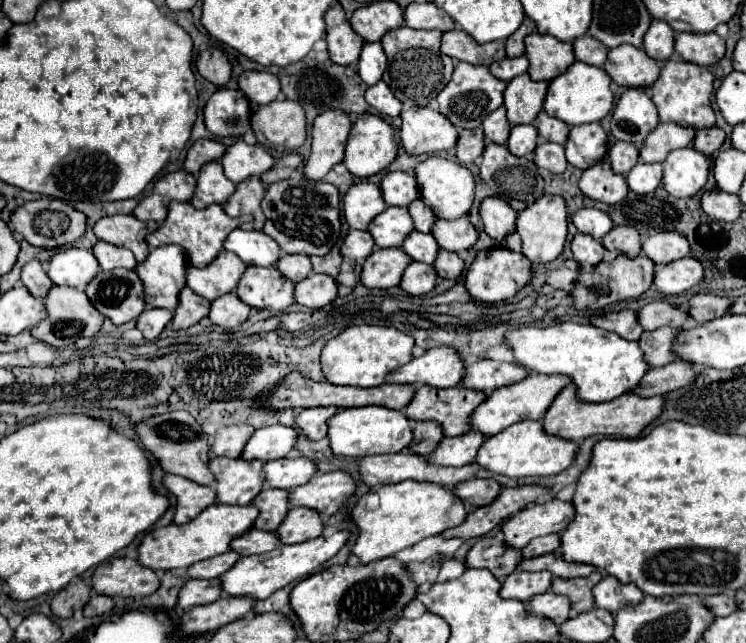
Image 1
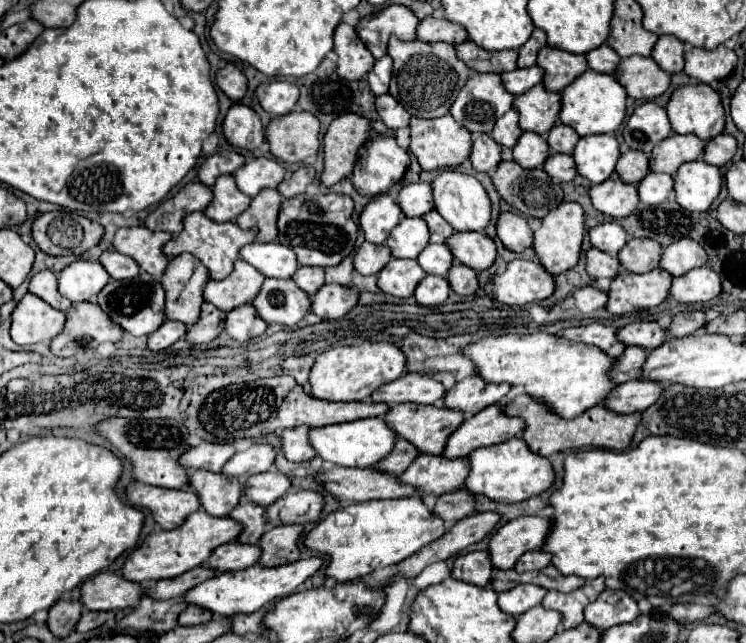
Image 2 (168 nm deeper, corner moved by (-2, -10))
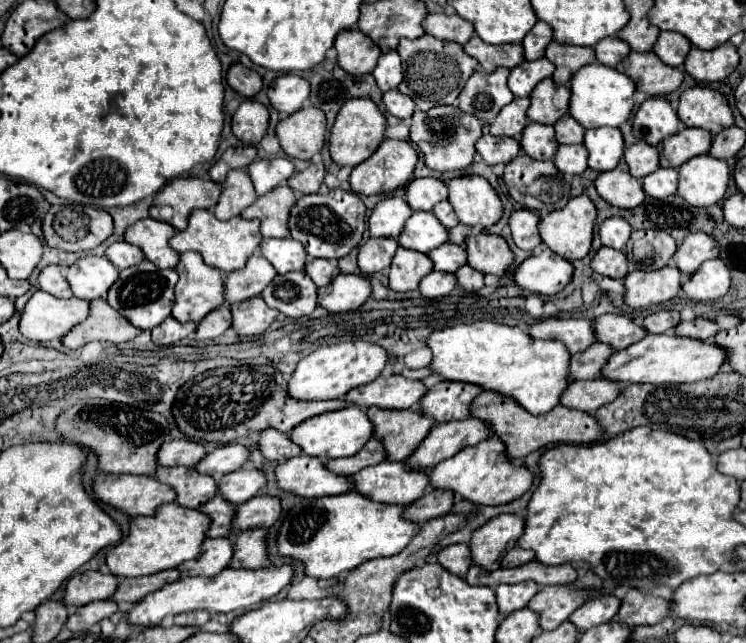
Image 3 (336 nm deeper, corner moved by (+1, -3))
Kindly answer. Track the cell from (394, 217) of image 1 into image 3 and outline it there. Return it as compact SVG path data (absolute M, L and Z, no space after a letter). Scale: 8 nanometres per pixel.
M413 213L403 227L403 235L399 235L397 243L405 249L413 249L419 253L427 253L443 243L447 243L447 229L437 221L437 217L429 213Z

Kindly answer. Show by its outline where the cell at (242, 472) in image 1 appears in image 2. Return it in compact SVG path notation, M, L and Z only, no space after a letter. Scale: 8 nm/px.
M194 470L188 478L200 498L200 506L212 516L228 516L228 512L238 504L242 496L242 486L238 478L224 474L210 474L208 470Z

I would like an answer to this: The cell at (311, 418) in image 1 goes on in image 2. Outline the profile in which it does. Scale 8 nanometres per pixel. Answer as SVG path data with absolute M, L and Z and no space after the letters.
M298 426L298 430L282 430L280 440L282 440L282 452L284 458L290 462L306 462L312 460L314 448L308 442L308 432L306 426Z

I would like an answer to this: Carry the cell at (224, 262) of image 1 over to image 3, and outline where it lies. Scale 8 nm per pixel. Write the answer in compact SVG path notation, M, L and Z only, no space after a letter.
M259 253L251 255L241 271L225 275L225 303L233 305L259 295L275 275L277 271L267 259L263 259Z

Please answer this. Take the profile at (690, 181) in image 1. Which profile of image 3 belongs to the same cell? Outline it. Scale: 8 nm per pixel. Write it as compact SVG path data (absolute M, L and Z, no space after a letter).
M699 155L679 169L677 195L695 207L709 207L723 199L729 183L729 167L711 155Z

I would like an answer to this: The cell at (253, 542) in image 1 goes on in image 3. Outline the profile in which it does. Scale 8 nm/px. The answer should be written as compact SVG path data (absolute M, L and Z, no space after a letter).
M229 537L205 539L203 545L201 545L199 559L191 559L187 563L181 563L179 571L183 571L185 575L213 577L213 575L221 573L229 565L233 553L235 553L233 539L229 539Z

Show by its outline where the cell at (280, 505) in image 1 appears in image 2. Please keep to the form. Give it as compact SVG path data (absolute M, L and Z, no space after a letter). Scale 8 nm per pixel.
M242 500L228 516L236 522L242 524L242 532L238 534L238 542L242 544L256 544L258 538L266 532L266 514L264 514L266 508L258 506L258 504L252 504L252 502L246 502Z

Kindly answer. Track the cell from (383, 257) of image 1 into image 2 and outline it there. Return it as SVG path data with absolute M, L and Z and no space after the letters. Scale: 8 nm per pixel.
M392 258L378 274L378 286L384 294L396 298L410 298L414 296L414 290L424 276L426 272L420 268L418 260Z

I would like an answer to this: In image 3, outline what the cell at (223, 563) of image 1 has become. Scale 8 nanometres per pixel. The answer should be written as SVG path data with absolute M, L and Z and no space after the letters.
M167 569L155 575L147 575L147 577L135 577L135 579L119 579L119 587L113 595L113 599L117 603L135 603L139 599L143 599L143 595L149 595L157 589L161 589L167 583L179 581L181 579L181 571L177 569Z

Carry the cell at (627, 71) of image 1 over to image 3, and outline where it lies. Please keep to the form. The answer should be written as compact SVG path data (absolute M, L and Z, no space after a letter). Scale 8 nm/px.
M631 51L619 65L617 71L633 79L637 91L647 95L667 95L675 91L683 81L683 71L665 65L655 53Z

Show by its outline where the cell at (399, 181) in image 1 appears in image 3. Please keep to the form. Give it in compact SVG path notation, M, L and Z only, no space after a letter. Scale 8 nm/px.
M435 177L413 179L405 189L405 199L413 211L431 211L433 205L447 199L445 183Z

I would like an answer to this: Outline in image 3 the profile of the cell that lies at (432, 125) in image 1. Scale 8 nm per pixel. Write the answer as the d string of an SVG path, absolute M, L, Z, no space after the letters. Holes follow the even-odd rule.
M455 105L433 107L427 113L423 113L423 111L415 111L413 113L411 141L423 153L425 165L429 169L435 169L435 171L461 171L461 169L467 169L467 165L473 161L475 141L481 137L481 127L483 127L483 123L477 117L463 113ZM435 119L437 121L447 121L447 125L443 125L439 129L439 133L431 127L431 121L435 121Z

